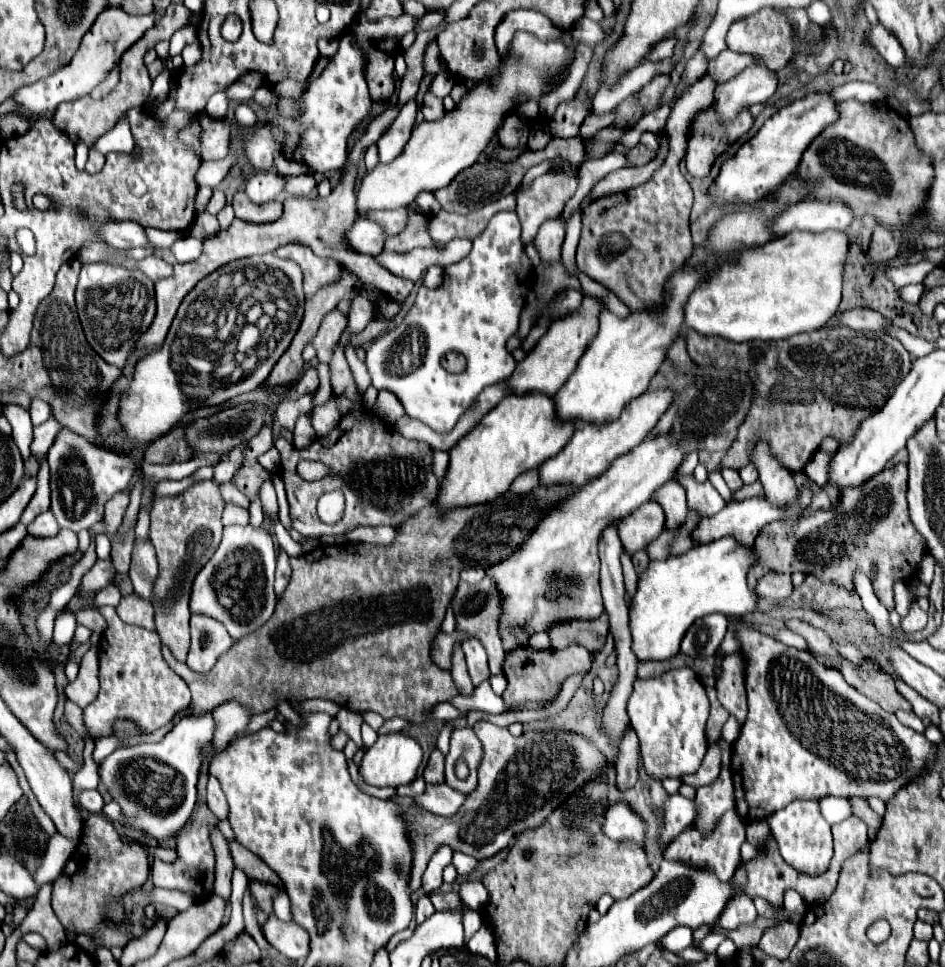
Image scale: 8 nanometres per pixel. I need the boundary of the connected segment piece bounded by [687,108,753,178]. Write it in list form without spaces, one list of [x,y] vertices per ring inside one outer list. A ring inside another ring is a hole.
[[[713,108],[701,112],[689,132],[687,146],[687,170],[695,178],[705,178],[711,170],[713,160],[727,150],[741,134],[753,126],[753,118],[745,108],[731,124],[719,124]]]

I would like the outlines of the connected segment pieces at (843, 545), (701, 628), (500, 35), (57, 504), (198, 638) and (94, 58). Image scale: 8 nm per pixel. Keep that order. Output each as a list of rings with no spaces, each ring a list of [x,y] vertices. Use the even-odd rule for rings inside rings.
[[[897,464],[897,466],[885,468],[883,472],[873,476],[867,484],[863,484],[863,488],[843,488],[839,506],[831,508],[829,512],[817,512],[811,518],[801,518],[793,526],[783,524],[783,522],[767,524],[763,528],[763,532],[759,532],[755,546],[753,546],[753,552],[767,552],[767,560],[757,558],[755,568],[751,568],[751,572],[747,576],[749,588],[753,590],[757,578],[767,574],[769,570],[775,570],[775,572],[803,570],[807,574],[817,574],[825,582],[833,580],[837,584],[853,588],[853,572],[863,570],[869,576],[871,566],[877,564],[879,572],[877,572],[877,580],[873,580],[873,588],[875,588],[875,594],[879,596],[879,600],[885,604],[885,608],[891,610],[893,608],[893,582],[899,578],[907,580],[907,582],[913,580],[917,574],[919,560],[927,554],[927,544],[925,544],[923,536],[915,530],[915,526],[909,520],[905,492],[907,492],[907,466]]]
[[[711,614],[695,620],[691,628],[687,630],[683,642],[681,642],[681,652],[691,658],[707,658],[713,656],[725,636],[727,630],[727,618],[723,614]]]
[[[511,10],[505,14],[505,18],[495,28],[495,42],[499,48],[499,54],[505,54],[509,50],[509,42],[517,30],[533,32],[539,40],[555,40],[555,36],[561,36],[563,32],[551,24],[551,20],[537,12],[537,10]]]
[[[61,428],[53,446],[49,448],[47,458],[51,468],[51,512],[61,528],[69,528],[73,532],[83,528],[87,530],[95,522],[103,520],[105,502],[127,490],[135,470],[139,468],[131,456],[117,456],[103,450],[69,428]]]
[[[191,614],[191,648],[187,656],[187,666],[199,674],[213,668],[217,658],[227,652],[235,640],[231,640],[227,628],[211,616]]]
[[[115,6],[103,10],[97,16],[97,20],[93,22],[91,30],[83,36],[83,40],[81,40],[81,44],[79,44],[79,48],[77,48],[77,52],[75,52],[75,56],[71,58],[69,64],[57,68],[51,76],[35,82],[31,86],[19,88],[11,96],[11,100],[21,108],[23,118],[35,120],[35,118],[45,116],[47,112],[55,112],[61,102],[69,102],[69,100],[75,100],[75,98],[81,98],[81,96],[89,94],[103,80],[107,70],[111,70],[119,62],[121,54],[135,40],[139,40],[143,36],[143,32],[149,30],[153,24],[155,24],[153,14],[129,16],[127,12],[123,12],[121,8],[115,8]]]

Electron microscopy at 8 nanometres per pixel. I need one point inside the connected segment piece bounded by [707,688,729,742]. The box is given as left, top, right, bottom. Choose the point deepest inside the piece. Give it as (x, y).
(718, 717)

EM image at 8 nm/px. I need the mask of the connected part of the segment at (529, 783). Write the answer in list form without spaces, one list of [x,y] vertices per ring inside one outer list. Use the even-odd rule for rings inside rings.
[[[477,722],[473,726],[477,738],[483,742],[483,762],[479,766],[479,784],[467,796],[467,802],[451,818],[423,812],[411,796],[393,796],[391,802],[399,804],[401,816],[409,828],[409,844],[413,850],[409,890],[421,888],[421,874],[437,846],[447,844],[453,850],[477,856],[477,860],[489,858],[507,848],[513,836],[525,828],[539,826],[561,800],[579,790],[587,780],[601,774],[603,754],[579,734],[559,732],[525,732],[513,738],[507,728],[493,726],[489,722]]]

